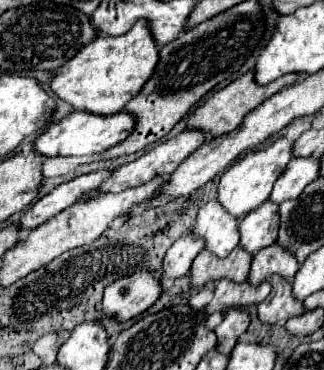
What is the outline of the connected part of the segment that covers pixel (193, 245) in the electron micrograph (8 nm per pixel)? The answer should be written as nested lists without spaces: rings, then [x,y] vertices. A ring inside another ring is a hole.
[[[187,232],[185,236],[181,236],[167,252],[165,260],[163,260],[163,280],[175,280],[187,274],[187,270],[191,268],[195,256],[205,248],[205,240],[199,236],[193,236],[193,232]]]

